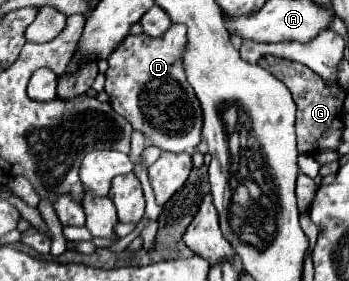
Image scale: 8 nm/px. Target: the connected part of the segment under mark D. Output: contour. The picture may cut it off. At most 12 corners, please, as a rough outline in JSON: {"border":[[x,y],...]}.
{"border":[[186,26],[128,36],[110,106],[160,150],[194,152],[202,108]]}

